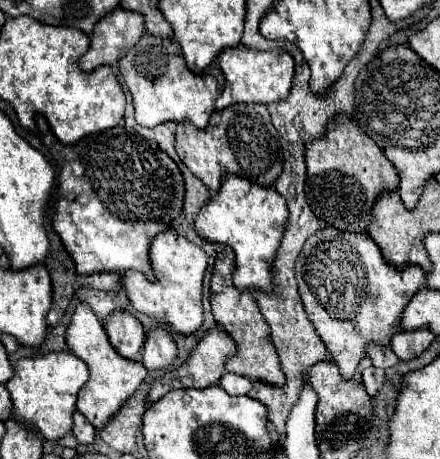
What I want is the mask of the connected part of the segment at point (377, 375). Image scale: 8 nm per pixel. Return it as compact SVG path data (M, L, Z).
M368 368L362 372L362 378L364 378L364 386L366 386L366 392L374 398L378 396L378 392L382 390L384 386L384 370L382 368Z

